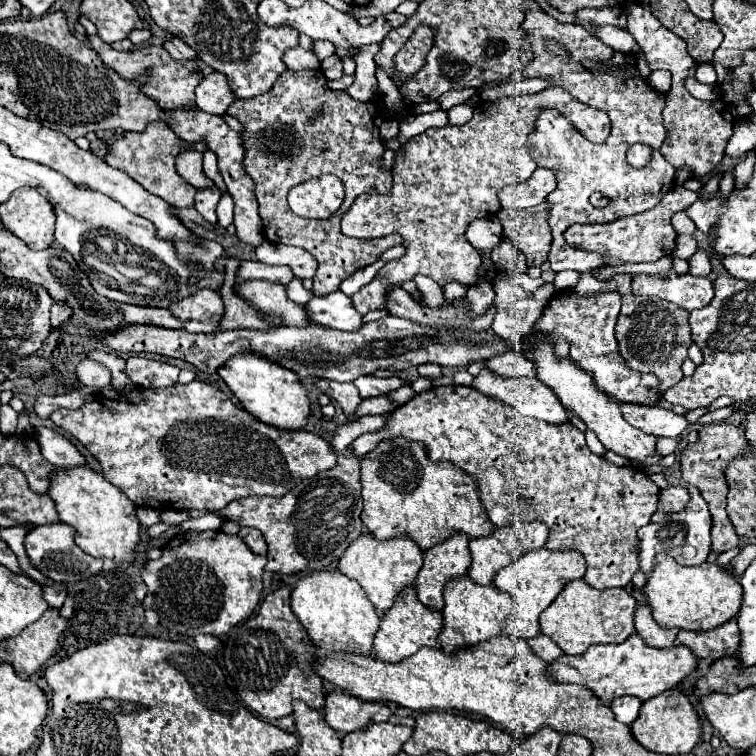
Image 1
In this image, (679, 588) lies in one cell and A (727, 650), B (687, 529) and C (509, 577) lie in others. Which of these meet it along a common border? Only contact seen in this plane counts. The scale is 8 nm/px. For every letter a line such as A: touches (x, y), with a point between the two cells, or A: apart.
A: touches (710, 629)
B: touches (674, 560)
C: apart

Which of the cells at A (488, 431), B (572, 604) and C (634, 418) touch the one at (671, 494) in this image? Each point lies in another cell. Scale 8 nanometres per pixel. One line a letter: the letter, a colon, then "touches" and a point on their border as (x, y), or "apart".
A: touches (657, 505)
B: apart
C: apart

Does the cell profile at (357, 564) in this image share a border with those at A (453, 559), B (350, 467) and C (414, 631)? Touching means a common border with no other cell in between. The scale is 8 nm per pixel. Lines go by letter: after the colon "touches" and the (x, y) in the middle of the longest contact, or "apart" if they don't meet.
A: touches (419, 568)
B: touches (350, 542)
C: touches (394, 598)

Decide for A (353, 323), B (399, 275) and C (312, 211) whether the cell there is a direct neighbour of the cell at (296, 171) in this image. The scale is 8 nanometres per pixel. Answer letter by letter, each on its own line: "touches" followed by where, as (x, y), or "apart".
A: touches (326, 294)
B: touches (354, 201)
C: touches (313, 178)

